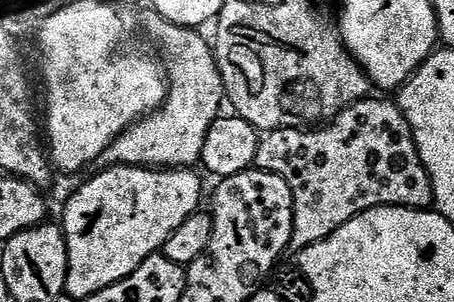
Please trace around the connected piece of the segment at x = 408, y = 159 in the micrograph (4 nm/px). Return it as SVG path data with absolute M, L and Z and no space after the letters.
M370 97L352 103L336 119L316 129L284 127L270 131L258 142L256 170L269 171L283 177L293 194L293 232L290 248L304 253L308 247L331 237L335 229L347 225L359 213L376 207L416 207L429 209L434 206L433 186L427 169L417 152L411 125L397 108L396 102Z

